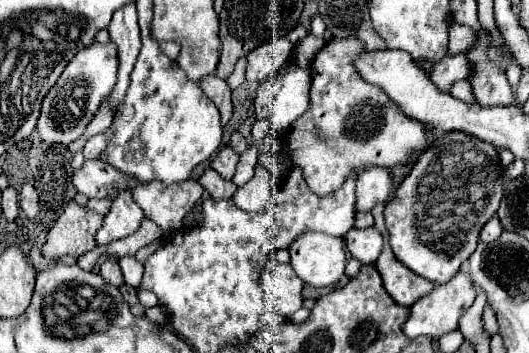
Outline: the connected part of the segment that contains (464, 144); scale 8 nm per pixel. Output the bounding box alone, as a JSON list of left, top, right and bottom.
[384,132,504,284]

